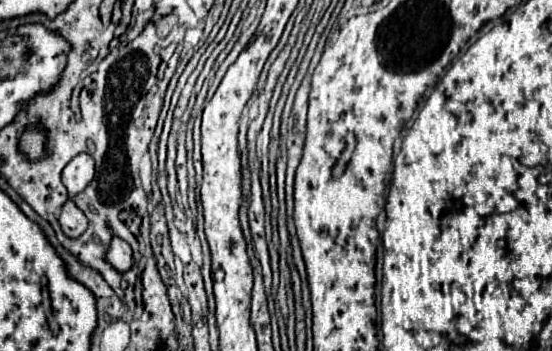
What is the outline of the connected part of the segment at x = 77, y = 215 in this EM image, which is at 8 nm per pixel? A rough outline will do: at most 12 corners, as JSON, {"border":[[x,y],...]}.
{"border":[[74,205],[62,209],[60,227],[76,239],[86,231],[88,221]]}

